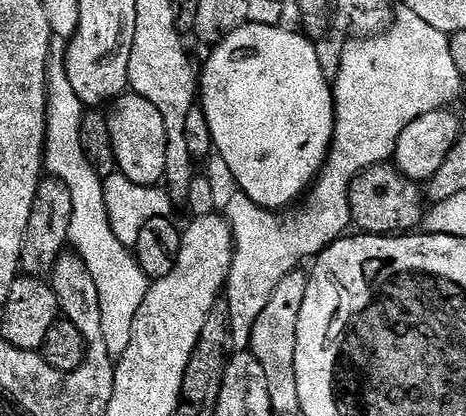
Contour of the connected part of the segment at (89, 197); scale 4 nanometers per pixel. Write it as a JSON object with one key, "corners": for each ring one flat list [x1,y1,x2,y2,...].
{"corners":[[56,35,50,37,50,53,46,67,46,154,44,168,53,179,64,182,72,194,72,226,70,227,69,247,81,256,84,266,88,266,88,274,92,274,92,282,96,282,96,294,100,294,100,314,104,322,104,342,108,346,111,356,117,358,128,350,128,342,132,342,132,322,136,322,136,310,146,297,151,281,138,267,137,259,132,255,131,249,126,248,112,234,112,226,108,222,108,206,104,206,103,177,88,166,88,158,84,158,84,150,80,146,80,122,84,106,80,98,76,98,76,90,72,90,72,82,68,82,66,69,66,46,68,41]]}

